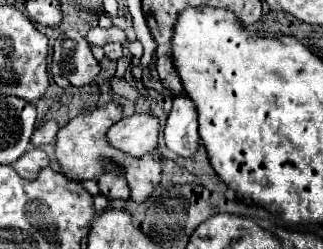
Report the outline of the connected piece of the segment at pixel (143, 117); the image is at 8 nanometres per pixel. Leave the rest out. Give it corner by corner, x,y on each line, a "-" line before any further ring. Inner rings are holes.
135,113
113,125
107,137
113,147
133,157
141,157
157,147
159,119
151,113

